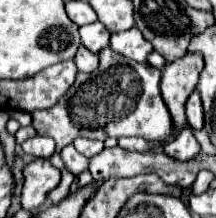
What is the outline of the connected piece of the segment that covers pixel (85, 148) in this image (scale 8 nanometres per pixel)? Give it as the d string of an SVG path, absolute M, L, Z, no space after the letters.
M77 138L73 144L75 144L75 148L77 148L83 156L87 156L87 158L91 158L91 156L95 156L99 150L103 150L103 142L91 140L91 138Z

